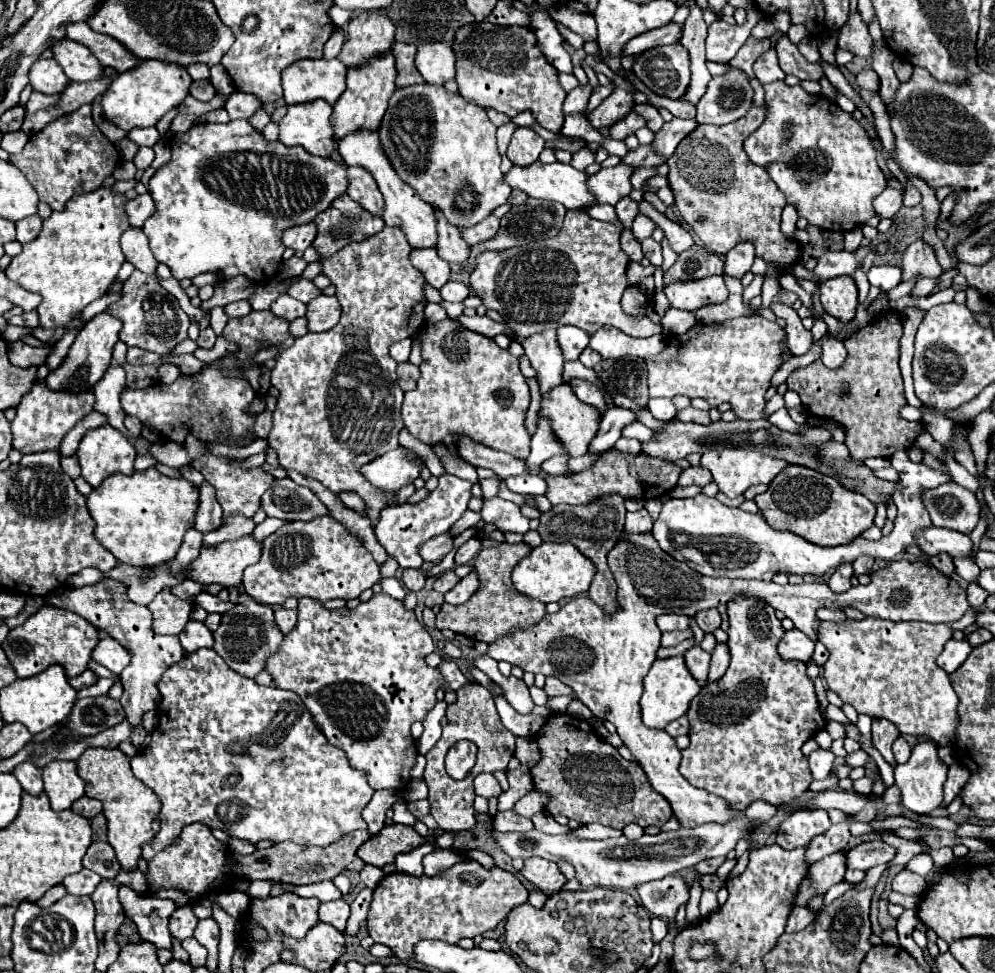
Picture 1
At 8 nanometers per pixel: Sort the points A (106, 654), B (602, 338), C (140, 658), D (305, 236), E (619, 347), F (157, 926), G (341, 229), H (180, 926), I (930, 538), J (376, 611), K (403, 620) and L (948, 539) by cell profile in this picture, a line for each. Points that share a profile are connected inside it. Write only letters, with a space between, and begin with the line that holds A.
A
B E
C
D
F
G
H
I L
J K

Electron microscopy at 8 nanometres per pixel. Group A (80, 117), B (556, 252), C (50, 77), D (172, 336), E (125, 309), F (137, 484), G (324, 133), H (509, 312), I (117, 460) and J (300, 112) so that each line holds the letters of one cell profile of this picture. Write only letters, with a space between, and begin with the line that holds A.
A
B H
C
D E
F
G J
I

